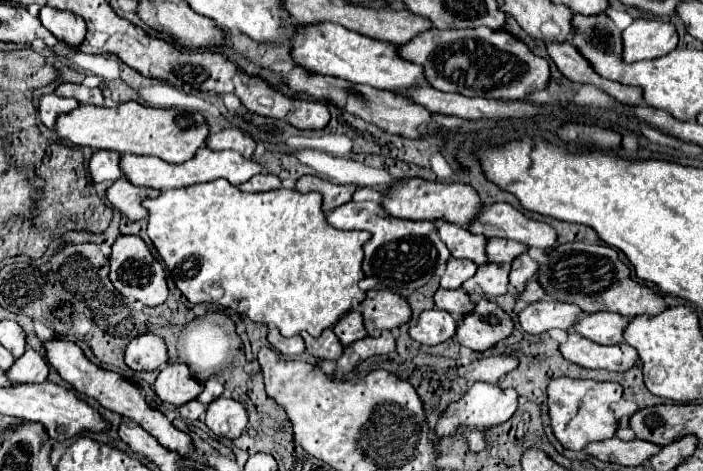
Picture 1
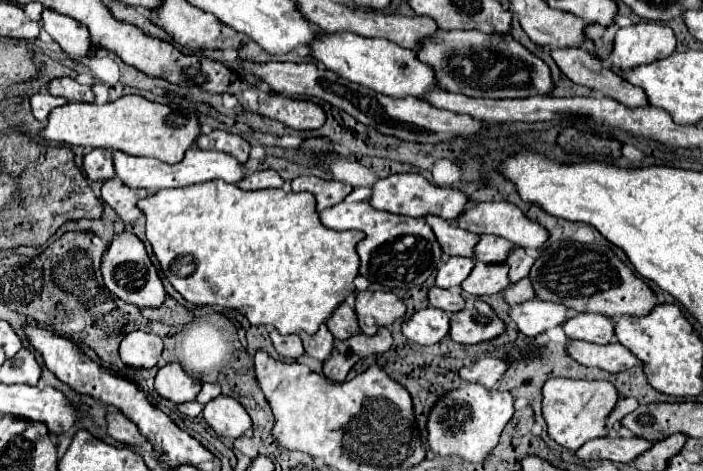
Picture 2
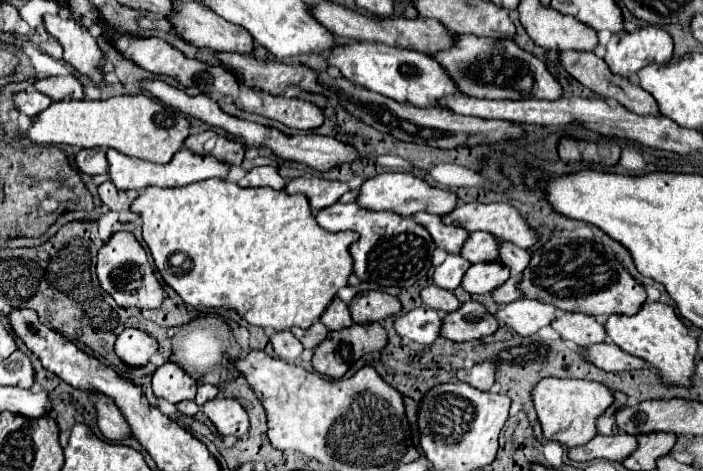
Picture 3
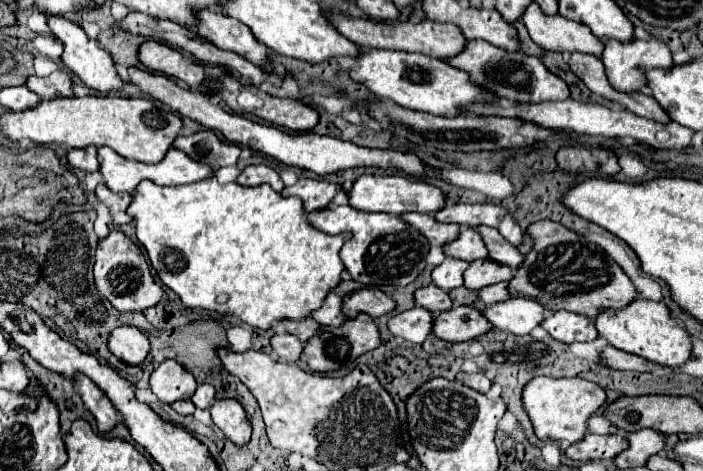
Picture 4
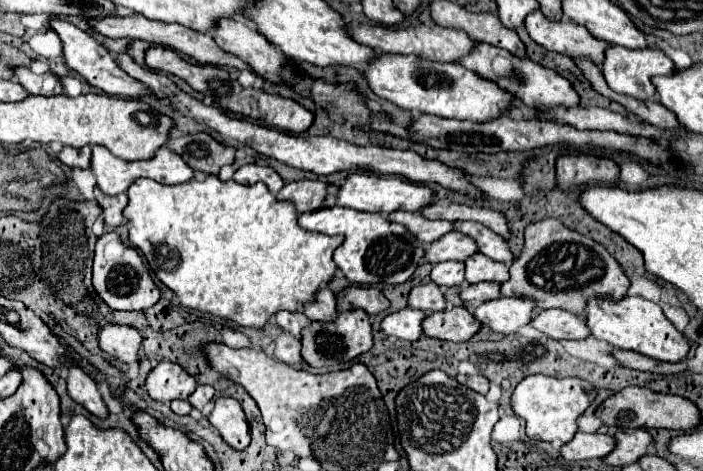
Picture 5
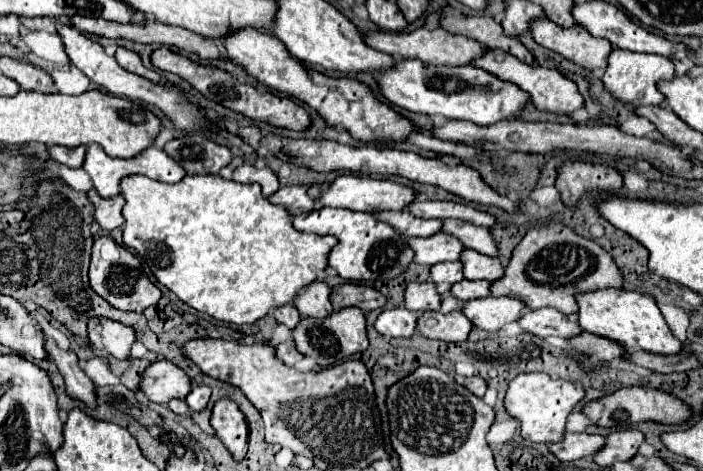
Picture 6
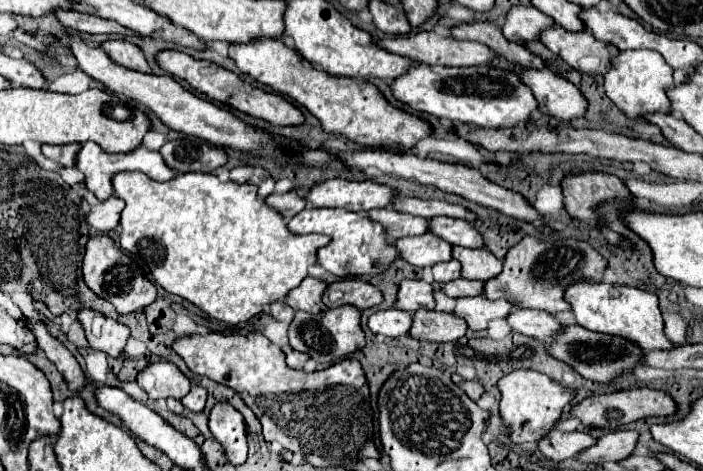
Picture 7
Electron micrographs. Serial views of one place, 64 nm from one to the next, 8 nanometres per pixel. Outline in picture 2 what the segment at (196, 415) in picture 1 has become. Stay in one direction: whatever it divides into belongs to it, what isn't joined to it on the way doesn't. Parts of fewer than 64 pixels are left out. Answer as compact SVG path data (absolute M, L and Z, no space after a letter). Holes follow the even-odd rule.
M192 400L192 402L184 402L184 404L180 404L180 406L178 406L178 410L180 410L182 414L190 416L190 418L196 418L198 414L202 414L204 406L202 406L202 404L198 404L196 400Z

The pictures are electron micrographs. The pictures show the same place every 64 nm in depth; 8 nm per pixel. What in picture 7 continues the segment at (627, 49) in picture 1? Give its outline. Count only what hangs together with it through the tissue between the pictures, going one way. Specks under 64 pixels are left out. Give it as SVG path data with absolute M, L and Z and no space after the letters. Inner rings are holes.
M624 50L612 58L610 70L604 74L606 96L628 116L640 118L646 112L670 112L670 98L666 90L674 86L672 68L654 50Z

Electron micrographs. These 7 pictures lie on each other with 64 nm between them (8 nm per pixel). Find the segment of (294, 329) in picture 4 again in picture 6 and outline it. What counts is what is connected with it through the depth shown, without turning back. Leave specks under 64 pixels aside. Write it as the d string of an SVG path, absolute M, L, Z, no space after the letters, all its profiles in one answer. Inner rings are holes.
M282 306L282 308L276 308L272 316L276 318L276 322L288 326L290 330L294 330L294 326L298 326L298 322L302 320L300 312L298 312L294 306Z

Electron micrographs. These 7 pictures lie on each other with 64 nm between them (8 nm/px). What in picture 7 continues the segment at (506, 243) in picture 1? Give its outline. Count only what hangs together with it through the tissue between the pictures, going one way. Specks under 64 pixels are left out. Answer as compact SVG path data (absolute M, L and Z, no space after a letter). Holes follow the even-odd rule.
M430 232L422 236L400 238L396 242L396 248L406 262L420 268L452 260L452 244Z

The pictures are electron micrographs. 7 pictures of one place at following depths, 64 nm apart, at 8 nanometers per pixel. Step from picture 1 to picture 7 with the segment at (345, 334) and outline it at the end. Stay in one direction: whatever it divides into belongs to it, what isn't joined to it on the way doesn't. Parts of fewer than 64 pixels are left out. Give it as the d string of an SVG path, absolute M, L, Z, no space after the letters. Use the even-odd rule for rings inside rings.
M306 278L298 288L294 288L286 296L286 304L290 304L294 310L304 310L310 314L320 314L322 310L328 310L322 302L322 294L326 290L326 282L316 278Z

